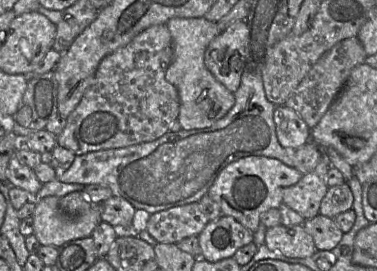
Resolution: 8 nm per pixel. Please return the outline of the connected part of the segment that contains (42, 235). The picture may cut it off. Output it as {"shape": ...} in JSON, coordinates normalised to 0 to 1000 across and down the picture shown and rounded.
{"shape":[[[125,723],[95,745],[85,793],[90,867],[109,904],[159,911],[186,889],[239,875],[271,819],[268,753],[244,764],[212,797],[186,797],[156,764],[156,727]]]}

